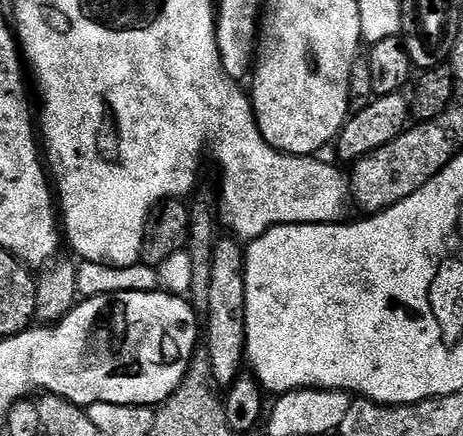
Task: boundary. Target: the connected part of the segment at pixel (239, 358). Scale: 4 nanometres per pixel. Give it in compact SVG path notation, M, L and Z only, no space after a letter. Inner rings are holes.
M232 236L218 237L211 256L211 284L207 304L203 307L203 350L209 355L213 380L218 387L228 388L246 365L247 284L245 283L246 247Z

